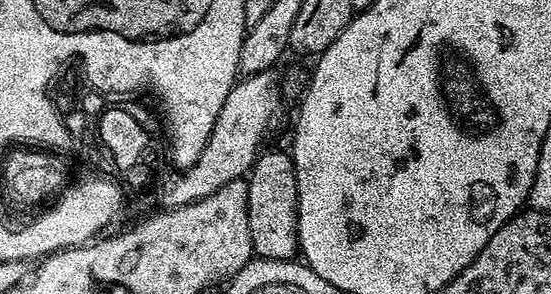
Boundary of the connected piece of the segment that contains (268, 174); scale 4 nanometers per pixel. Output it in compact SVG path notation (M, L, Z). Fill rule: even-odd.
M263 150L248 178L248 229L252 229L255 256L263 259L290 259L298 250L298 182L294 156L289 150Z

